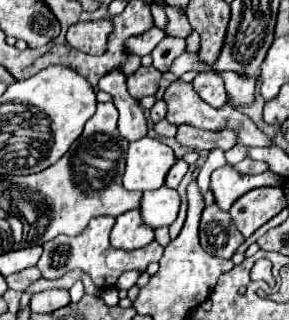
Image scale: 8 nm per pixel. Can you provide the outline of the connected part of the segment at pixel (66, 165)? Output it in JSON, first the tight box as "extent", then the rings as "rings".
{"extent":[17,102,141,240],"rings":[[[99,102],[93,118],[85,124],[81,138],[71,144],[69,152],[47,170],[33,176],[17,176],[17,184],[39,192],[51,202],[51,224],[43,232],[45,240],[59,234],[77,236],[95,216],[119,216],[127,210],[139,208],[141,192],[129,192],[121,184],[127,140],[117,130],[118,110],[111,102]]]}

